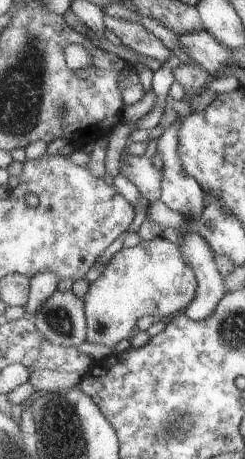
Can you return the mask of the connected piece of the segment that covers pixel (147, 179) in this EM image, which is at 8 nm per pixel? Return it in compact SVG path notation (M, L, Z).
M127 155L121 160L119 173L129 177L149 199L149 203L156 203L161 199L161 185L163 185L161 181L164 179L164 174L151 160L143 156Z

